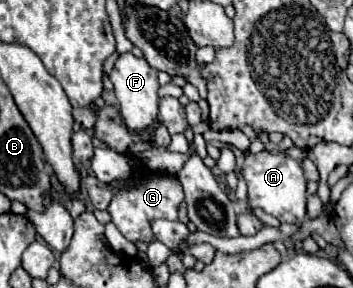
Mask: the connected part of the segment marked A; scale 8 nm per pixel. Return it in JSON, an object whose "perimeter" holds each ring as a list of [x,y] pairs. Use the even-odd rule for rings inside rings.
{"perimeter":[[[261,150],[257,154],[247,152],[243,162],[243,180],[247,184],[247,204],[249,208],[261,208],[265,214],[275,216],[279,222],[301,226],[307,218],[305,214],[305,186],[303,168],[297,160],[285,154],[285,150],[269,152]]]}

